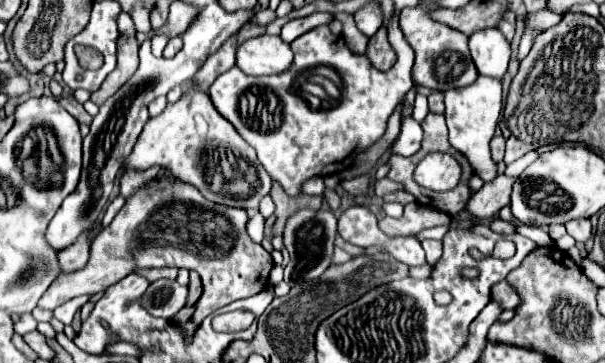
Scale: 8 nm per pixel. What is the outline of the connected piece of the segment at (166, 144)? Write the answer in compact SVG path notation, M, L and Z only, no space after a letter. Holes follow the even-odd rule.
M192 92L190 96L182 96L176 104L168 104L166 110L156 116L150 118L142 130L142 134L136 140L136 146L132 148L132 154L128 156L128 160L124 160L124 168L126 170L148 170L150 166L160 166L160 168L168 168L176 178L182 178L182 182L196 186L210 202L216 204L226 204L226 206L236 206L236 208L256 208L260 204L260 200L270 194L270 186L272 180L268 176L268 172L264 170L264 166L258 162L257 154L252 146L248 146L236 132L236 128L232 128L232 124L228 120L224 120L216 108L210 102L210 96L206 92ZM206 142L216 142L218 146L230 148L232 152L240 154L256 166L258 170L258 180L260 180L260 188L256 190L254 196L246 198L246 200L234 200L234 198L224 198L222 194L214 194L210 190L210 184L204 178L204 168L200 168L200 160L206 152Z

